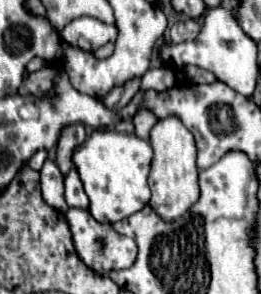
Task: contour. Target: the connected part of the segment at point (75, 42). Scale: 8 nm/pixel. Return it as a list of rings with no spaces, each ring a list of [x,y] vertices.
[[[75,18],[69,24],[65,24],[63,30],[59,30],[57,34],[61,42],[67,42],[73,48],[95,52],[109,40],[117,38],[117,28],[99,22],[97,18]]]

